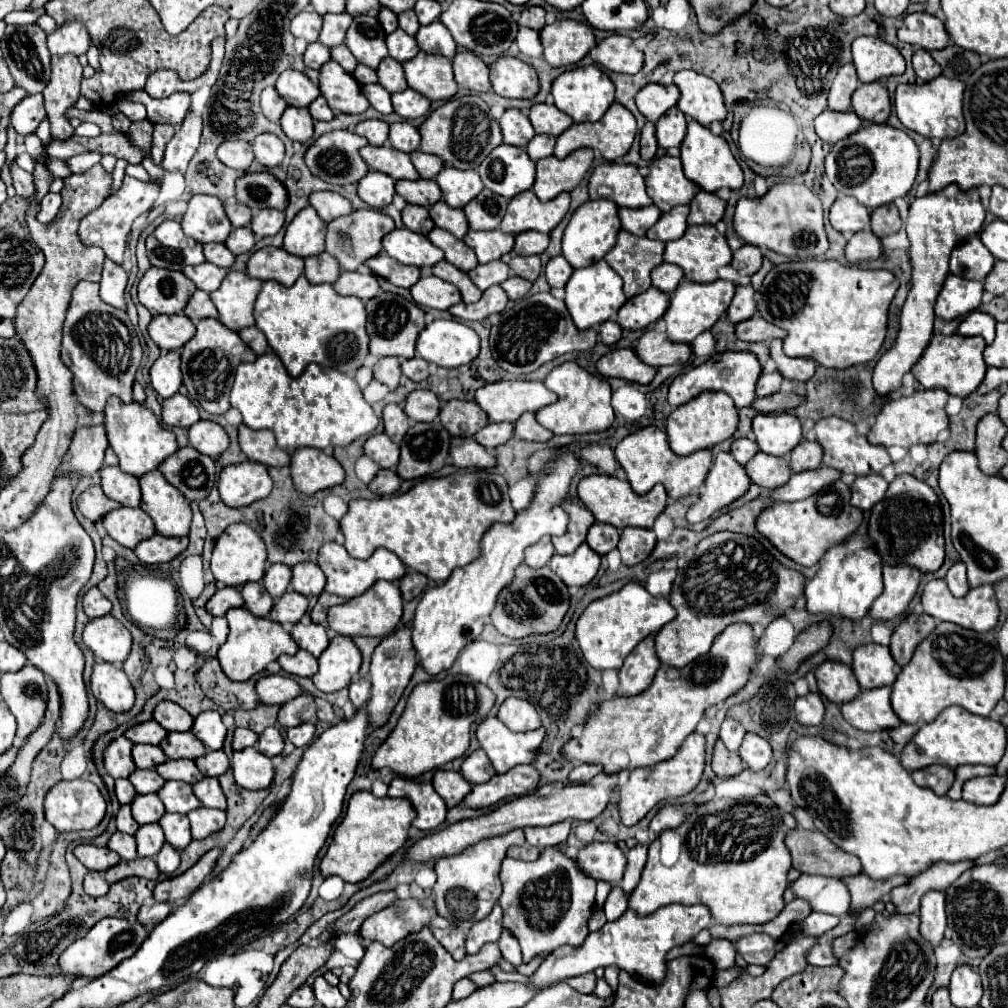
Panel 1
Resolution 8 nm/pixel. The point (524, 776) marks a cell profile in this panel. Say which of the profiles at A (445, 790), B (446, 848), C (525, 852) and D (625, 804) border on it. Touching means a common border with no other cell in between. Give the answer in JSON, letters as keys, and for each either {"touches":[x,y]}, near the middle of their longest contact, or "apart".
{"A":{"touches":[468,794]},"B":{"touches":[527,794]},"C":"apart","D":"apart"}

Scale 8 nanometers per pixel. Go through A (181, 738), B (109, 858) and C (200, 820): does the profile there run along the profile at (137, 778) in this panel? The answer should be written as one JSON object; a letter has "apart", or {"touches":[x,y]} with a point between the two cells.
{"A":"apart","B":"apart","C":"apart"}

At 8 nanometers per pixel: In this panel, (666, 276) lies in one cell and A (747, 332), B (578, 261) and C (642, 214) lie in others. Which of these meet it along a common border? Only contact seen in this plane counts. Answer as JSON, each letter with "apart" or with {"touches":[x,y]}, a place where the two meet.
{"A":"apart","B":"apart","C":"apart"}

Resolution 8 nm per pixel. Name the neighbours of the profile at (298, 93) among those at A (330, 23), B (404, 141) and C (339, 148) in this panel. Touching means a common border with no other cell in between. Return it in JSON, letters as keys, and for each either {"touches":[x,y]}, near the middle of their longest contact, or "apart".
{"A":"apart","B":"apart","C":"apart"}

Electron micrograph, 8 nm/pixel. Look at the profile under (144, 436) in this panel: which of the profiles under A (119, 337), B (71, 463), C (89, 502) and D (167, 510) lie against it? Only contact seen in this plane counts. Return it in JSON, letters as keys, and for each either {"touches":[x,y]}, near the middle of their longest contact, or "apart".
{"A":{"touches":[116,397]},"B":{"touches":[106,434]},"C":"apart","D":{"touches":[148,471]}}

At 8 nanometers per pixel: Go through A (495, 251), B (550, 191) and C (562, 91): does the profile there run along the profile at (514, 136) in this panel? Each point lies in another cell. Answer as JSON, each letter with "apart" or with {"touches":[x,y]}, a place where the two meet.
{"A":"apart","B":"apart","C":"apart"}

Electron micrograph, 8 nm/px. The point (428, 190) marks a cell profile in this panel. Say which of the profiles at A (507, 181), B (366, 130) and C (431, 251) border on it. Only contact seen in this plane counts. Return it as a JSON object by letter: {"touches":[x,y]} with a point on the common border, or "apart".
{"A":"apart","B":"apart","C":"apart"}

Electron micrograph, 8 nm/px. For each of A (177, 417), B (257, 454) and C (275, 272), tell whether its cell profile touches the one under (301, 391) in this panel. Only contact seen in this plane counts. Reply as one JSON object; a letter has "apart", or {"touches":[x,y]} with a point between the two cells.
{"A":"apart","B":{"touches":[271,432]},"C":"apart"}

